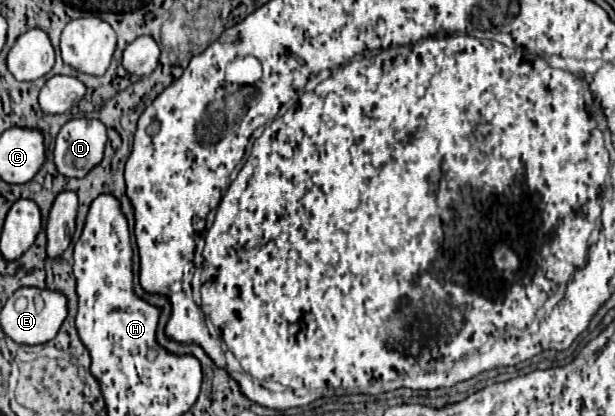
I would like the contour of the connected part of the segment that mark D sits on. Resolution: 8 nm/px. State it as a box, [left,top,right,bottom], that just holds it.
[54,118,106,178]

